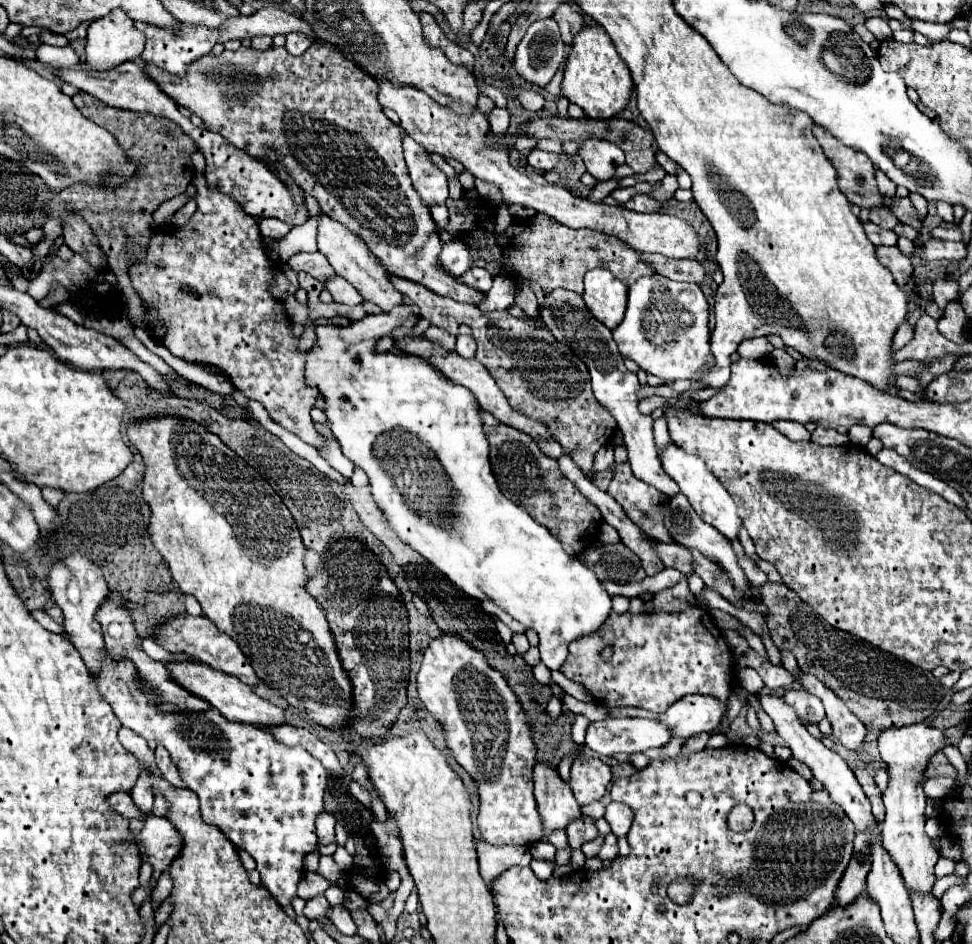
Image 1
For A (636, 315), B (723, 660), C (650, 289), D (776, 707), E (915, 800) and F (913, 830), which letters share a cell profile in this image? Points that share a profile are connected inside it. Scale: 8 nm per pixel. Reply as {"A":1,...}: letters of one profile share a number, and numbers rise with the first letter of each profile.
{"A":1,"B":2,"C":1,"D":3,"E":4,"F":4}

